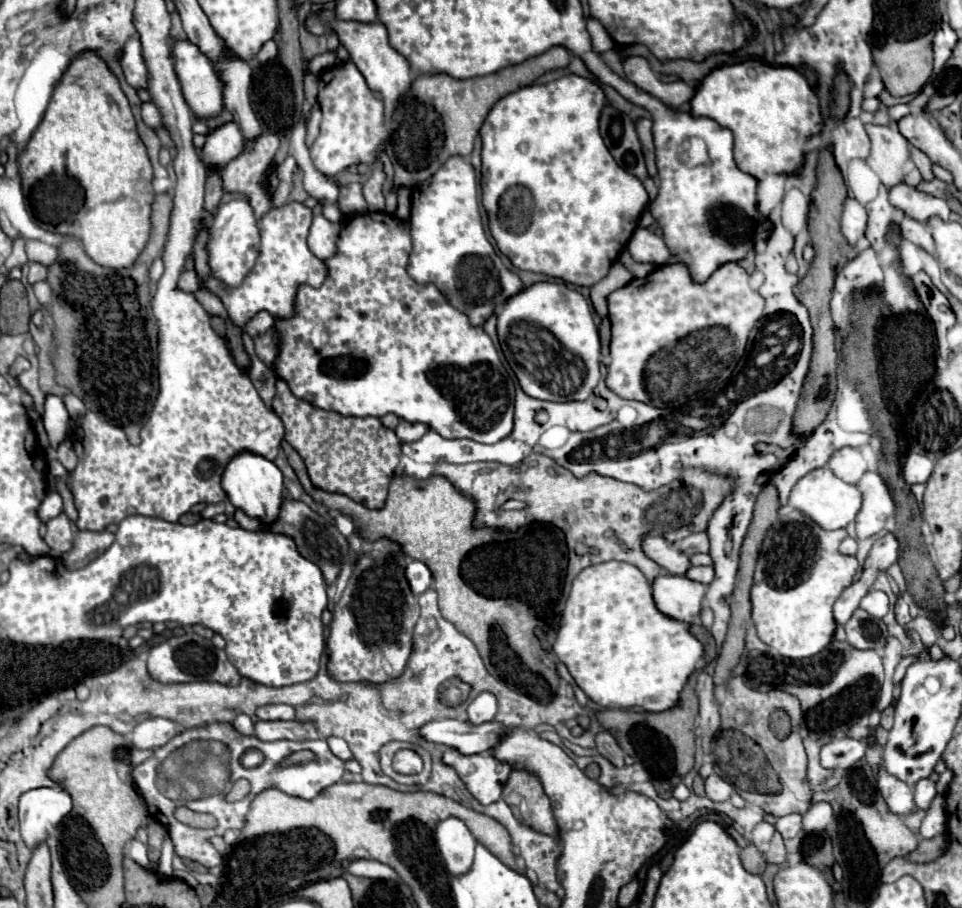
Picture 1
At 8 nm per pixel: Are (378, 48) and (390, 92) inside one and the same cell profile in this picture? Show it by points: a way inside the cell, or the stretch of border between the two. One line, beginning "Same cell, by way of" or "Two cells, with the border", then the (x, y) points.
Same cell, by way of (393, 68)

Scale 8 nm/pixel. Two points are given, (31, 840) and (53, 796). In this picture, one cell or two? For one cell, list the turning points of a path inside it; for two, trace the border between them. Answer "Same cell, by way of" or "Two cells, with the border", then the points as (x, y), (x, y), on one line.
Same cell, by way of (32, 817)

